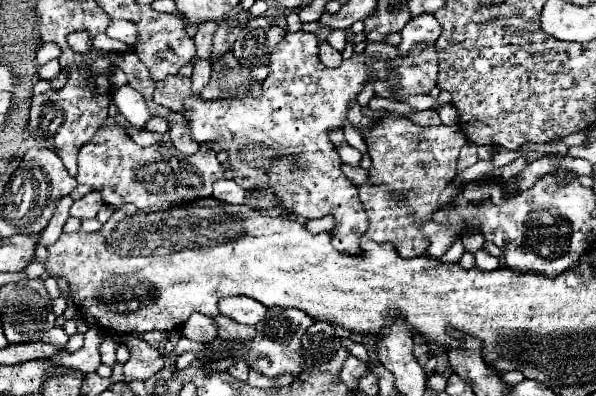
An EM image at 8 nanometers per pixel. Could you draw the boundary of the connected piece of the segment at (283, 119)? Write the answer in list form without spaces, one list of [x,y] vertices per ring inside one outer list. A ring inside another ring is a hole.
[[[288,32],[280,46],[270,54],[270,76],[262,82],[262,96],[260,98],[218,98],[218,100],[204,100],[200,96],[192,96],[184,100],[182,116],[186,126],[190,128],[194,142],[212,142],[216,150],[228,152],[230,170],[234,172],[236,184],[240,184],[246,192],[272,192],[276,200],[290,212],[302,218],[322,218],[332,214],[336,218],[334,228],[334,248],[348,254],[358,254],[358,238],[366,232],[366,214],[358,198],[358,188],[344,178],[340,166],[340,156],[336,146],[330,140],[330,130],[342,128],[348,116],[350,104],[358,98],[358,94],[368,84],[388,82],[392,92],[398,94],[398,100],[408,98],[412,94],[428,94],[436,86],[438,74],[438,54],[434,44],[420,42],[420,46],[412,46],[406,56],[396,56],[394,60],[386,60],[382,56],[370,56],[366,52],[354,54],[350,60],[344,60],[338,68],[326,68],[318,58],[318,40],[316,34],[306,32]],[[392,72],[396,78],[392,80]]]

